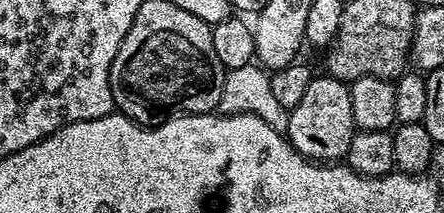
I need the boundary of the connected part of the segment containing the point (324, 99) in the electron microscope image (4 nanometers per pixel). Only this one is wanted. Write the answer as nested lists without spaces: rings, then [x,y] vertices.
[[[314,76],[303,99],[289,110],[289,142],[310,161],[337,163],[347,155],[347,147],[351,147],[354,132],[349,85],[338,77]]]

